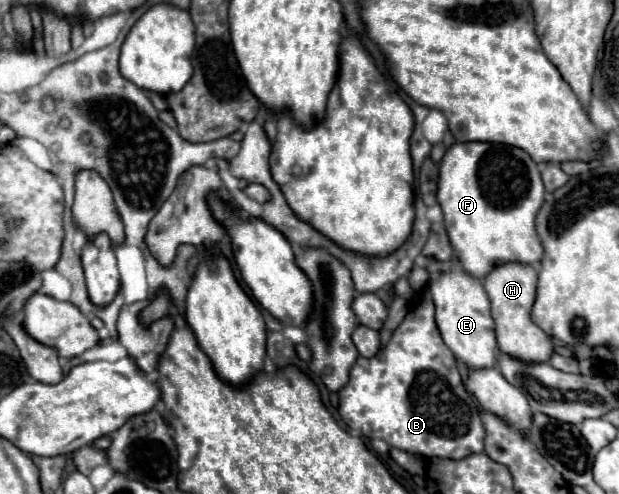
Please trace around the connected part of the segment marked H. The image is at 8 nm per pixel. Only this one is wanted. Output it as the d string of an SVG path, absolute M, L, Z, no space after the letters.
M524 262L496 264L492 272L484 278L484 288L492 304L492 318L496 322L498 348L500 352L510 354L514 358L522 358L526 362L546 362L554 352L550 336L530 320L530 308L536 298L536 280L536 268Z

